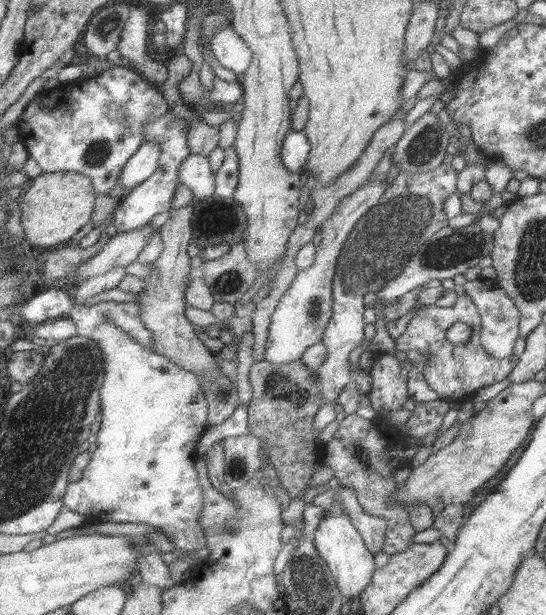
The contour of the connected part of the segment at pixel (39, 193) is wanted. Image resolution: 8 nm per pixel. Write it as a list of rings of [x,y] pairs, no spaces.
[[[75,171],[42,173],[33,178],[29,190],[20,196],[21,225],[31,245],[51,247],[71,240],[83,226],[87,226],[97,202],[94,182],[90,176]]]

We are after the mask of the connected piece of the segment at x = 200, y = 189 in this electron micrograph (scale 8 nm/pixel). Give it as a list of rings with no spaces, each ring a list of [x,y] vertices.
[[[191,154],[179,168],[179,177],[197,199],[216,196],[216,173],[211,168],[209,157]]]

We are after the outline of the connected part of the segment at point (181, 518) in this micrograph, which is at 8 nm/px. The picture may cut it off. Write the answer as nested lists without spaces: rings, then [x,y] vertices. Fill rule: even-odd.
[[[105,317],[105,321],[89,336],[101,346],[107,358],[107,376],[100,392],[103,423],[97,433],[98,447],[83,478],[68,487],[66,507],[96,521],[151,524],[166,534],[176,550],[206,554],[209,542],[205,528],[201,526],[205,496],[199,474],[193,466],[199,457],[197,441],[211,426],[203,382],[195,372],[183,370],[167,356],[162,357],[135,341],[133,335],[109,317]]]

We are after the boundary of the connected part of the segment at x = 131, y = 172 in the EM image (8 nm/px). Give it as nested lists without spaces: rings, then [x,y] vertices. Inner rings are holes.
[[[149,141],[141,144],[141,148],[133,154],[127,166],[121,171],[119,186],[124,188],[125,195],[153,176],[153,173],[160,167],[162,152],[163,148],[157,142]]]

